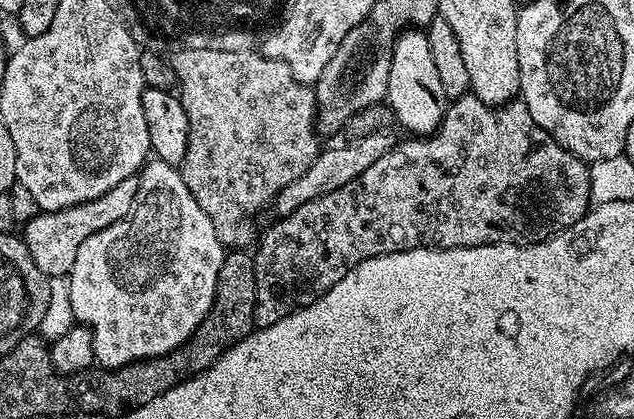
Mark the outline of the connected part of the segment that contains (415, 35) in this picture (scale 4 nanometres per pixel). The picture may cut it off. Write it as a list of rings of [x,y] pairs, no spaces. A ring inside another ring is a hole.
[[[409,28],[398,33],[393,44],[393,55],[389,61],[389,79],[385,93],[387,104],[393,109],[393,117],[409,129],[413,136],[429,136],[445,119],[447,99],[439,72],[431,57],[431,48],[421,28]]]

